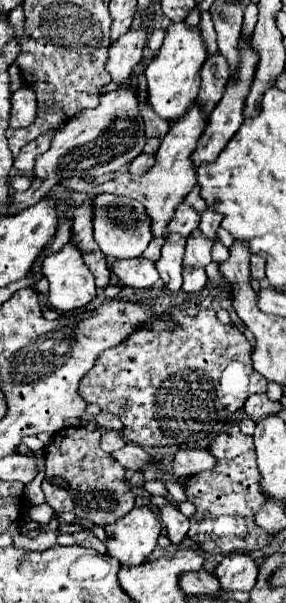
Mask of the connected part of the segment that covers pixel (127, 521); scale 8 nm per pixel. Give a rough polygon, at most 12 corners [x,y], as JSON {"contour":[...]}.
{"contour":[[134,508],[106,524],[108,556],[120,566],[148,560],[160,520]]}

